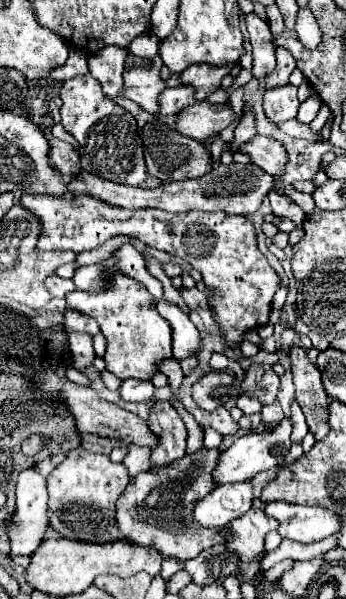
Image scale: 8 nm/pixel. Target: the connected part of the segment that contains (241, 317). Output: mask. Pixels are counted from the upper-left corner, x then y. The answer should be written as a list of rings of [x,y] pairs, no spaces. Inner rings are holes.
[[[21,195],[19,203],[23,203],[23,207],[35,213],[41,221],[41,251],[91,251],[107,239],[127,233],[127,237],[135,237],[147,247],[185,259],[191,267],[201,271],[205,287],[213,293],[207,295],[207,305],[221,329],[225,347],[239,347],[247,331],[257,329],[269,321],[271,301],[281,277],[271,269],[267,259],[257,249],[255,227],[243,215],[209,215],[203,211],[171,215],[161,209],[125,211],[121,207],[109,207],[107,203],[103,205],[103,201],[89,195]]]

